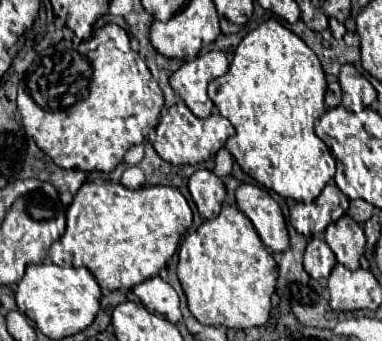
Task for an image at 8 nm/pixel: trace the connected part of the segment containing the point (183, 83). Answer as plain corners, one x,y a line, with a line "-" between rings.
213,50
185,62
171,74
169,82
197,118
207,118
213,112
213,102
207,96
207,86
227,70
229,60
226,53

